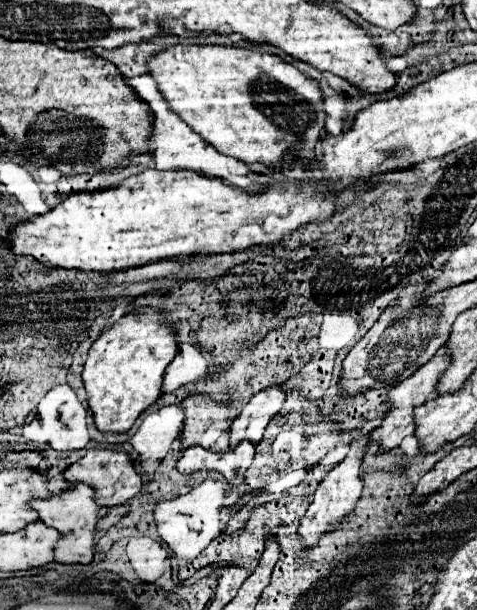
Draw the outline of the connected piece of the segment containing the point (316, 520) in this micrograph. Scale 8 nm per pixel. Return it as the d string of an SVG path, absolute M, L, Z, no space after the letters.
M363 435L361 439L355 439L349 447L349 453L347 457L337 463L327 475L325 479L317 485L315 493L313 493L313 501L309 503L309 509L307 513L301 517L301 527L299 527L299 533L303 535L305 539L305 545L311 547L319 541L321 533L325 531L331 531L339 525L339 521L353 511L359 495L361 495L361 489L363 489L363 479L361 479L361 463L363 463L363 457L367 453L367 445L369 445L369 439L367 435Z

